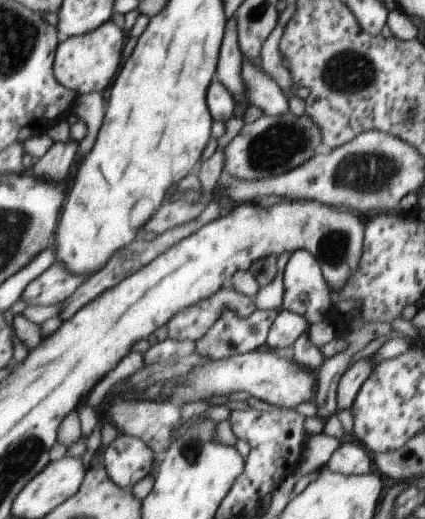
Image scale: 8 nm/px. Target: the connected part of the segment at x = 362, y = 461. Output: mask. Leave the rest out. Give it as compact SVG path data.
M355 440L353 442L341 442L326 467L333 473L339 472L345 475L368 474L371 472L371 460L363 447L363 445L359 446Z

